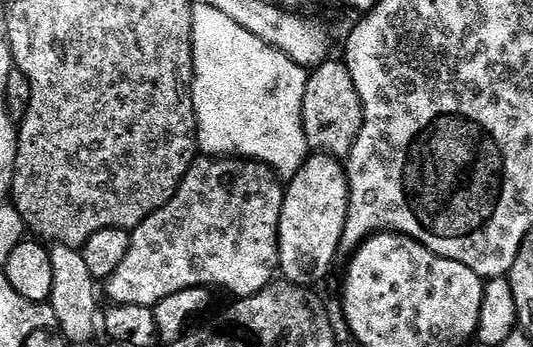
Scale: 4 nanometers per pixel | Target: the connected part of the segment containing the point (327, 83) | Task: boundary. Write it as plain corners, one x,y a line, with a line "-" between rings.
326,61
310,74
306,85
306,95
301,102
301,124
305,127
305,143
313,146
321,153
328,153
334,157
344,156
353,147
357,138
359,125
365,122
365,108
361,105
361,98
357,92
355,81
351,73
345,68
344,62

